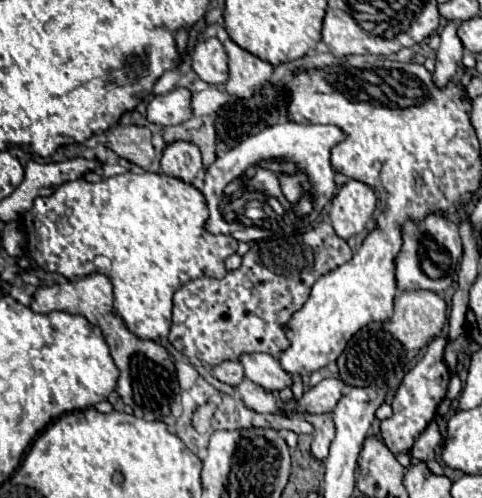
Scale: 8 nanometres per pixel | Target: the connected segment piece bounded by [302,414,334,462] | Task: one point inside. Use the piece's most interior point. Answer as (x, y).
(323, 426)

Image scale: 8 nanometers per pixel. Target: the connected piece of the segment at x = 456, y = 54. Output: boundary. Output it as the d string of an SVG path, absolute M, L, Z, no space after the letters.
M450 20L440 34L442 44L436 52L436 70L434 70L434 82L440 88L446 86L450 82L450 78L456 74L458 62L462 60L462 54L464 54L464 46L462 46L462 40L458 38L456 30L458 30L458 22Z

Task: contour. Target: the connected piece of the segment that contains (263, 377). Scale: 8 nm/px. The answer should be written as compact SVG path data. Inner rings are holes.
M270 354L240 356L240 364L244 366L244 372L252 382L260 384L262 388L266 388L270 392L284 390L284 388L292 386L292 382L294 382L294 376L290 372L286 372L280 366L280 360L276 360Z

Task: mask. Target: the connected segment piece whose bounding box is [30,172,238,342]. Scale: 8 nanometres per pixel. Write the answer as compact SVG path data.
M126 172L126 174L120 174L120 176L104 178L104 180L96 182L96 184L90 184L90 182L86 182L86 180L66 182L66 184L62 184L52 196L48 196L48 198L36 198L36 200L34 200L34 206L32 206L32 210L30 210L30 214L32 214L32 232L34 232L34 234L32 234L34 240L32 240L32 244L30 244L30 256L36 260L36 264L38 264L42 270L46 270L46 272L60 272L60 274L64 274L66 278L72 278L72 276L86 276L86 274L90 274L90 270L106 274L106 276L112 280L112 284L114 284L114 308L116 308L116 312L122 316L122 320L126 322L128 330L130 330L132 334L136 334L138 338L154 340L154 342L164 340L164 338L168 336L168 332L170 332L170 322L172 322L172 294L176 292L176 288L180 288L180 286L186 284L188 280L200 278L202 274L204 274L204 276L212 276L212 278L224 278L224 276L226 276L224 260L226 260L230 254L236 254L236 250L238 250L238 240L234 240L232 236L226 236L226 234L210 234L210 232L206 230L204 224L206 224L206 220L208 220L208 208L206 208L206 200L204 200L202 192L196 190L192 184L186 184L186 182L182 182L182 180L178 180L178 178L172 178L172 176L166 176L166 174L152 174L152 172L134 174L134 172Z

